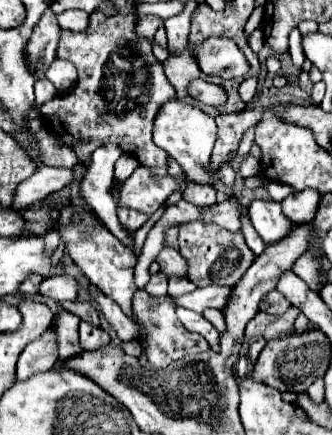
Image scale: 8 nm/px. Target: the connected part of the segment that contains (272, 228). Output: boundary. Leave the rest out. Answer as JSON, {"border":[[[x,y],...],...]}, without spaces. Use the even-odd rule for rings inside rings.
{"border":[[[252,200],[250,220],[266,244],[282,240],[292,230],[292,222],[284,216],[280,202],[272,200]]]}

